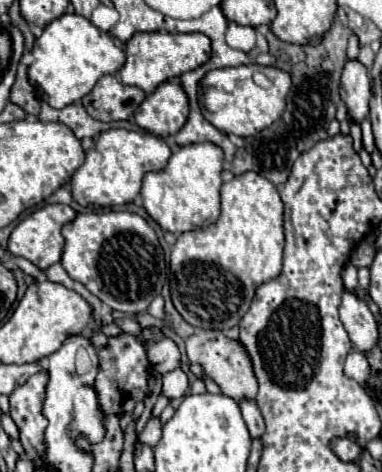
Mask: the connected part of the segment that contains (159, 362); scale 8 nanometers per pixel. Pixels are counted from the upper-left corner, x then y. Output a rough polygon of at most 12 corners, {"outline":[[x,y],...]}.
{"outline":[[173,339],[147,343],[147,355],[157,373],[181,365]]}

